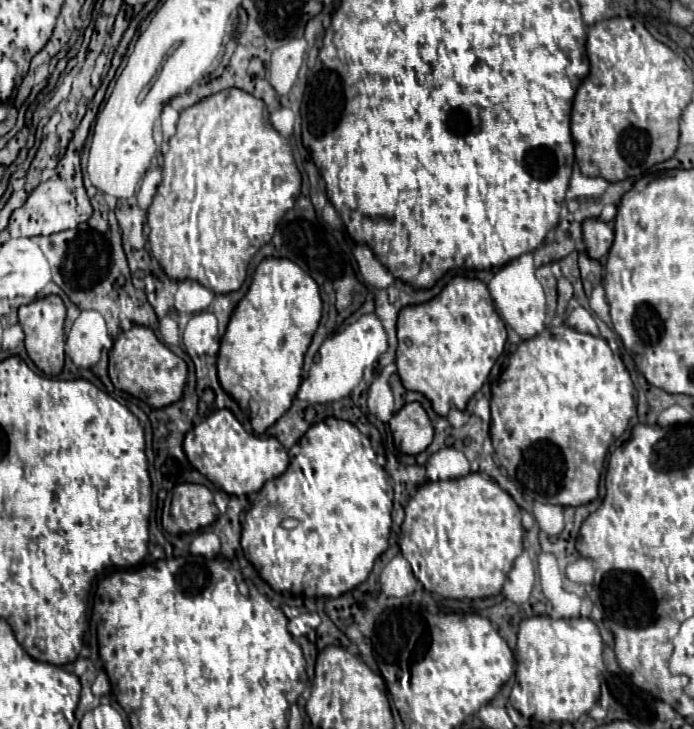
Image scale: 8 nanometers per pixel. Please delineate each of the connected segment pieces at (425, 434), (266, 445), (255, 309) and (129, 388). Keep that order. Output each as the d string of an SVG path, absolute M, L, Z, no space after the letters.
M419 402L405 404L389 422L395 446L405 454L423 452L433 440L433 424Z
M217 410L191 432L187 432L183 450L189 462L203 476L207 476L216 489L235 496L259 492L267 480L281 476L289 466L289 454L277 438L249 434L229 410Z
M265 258L257 266L249 292L237 304L229 320L229 326L221 338L221 348L217 356L219 382L223 390L231 394L235 402L241 406L241 410L249 416L249 422L257 434L259 432L263 434L289 410L301 384L303 358L319 326L321 310L323 310L323 302L317 282L311 276L307 276L307 272L303 272L303 268L299 268L295 262L287 258Z
M133 326L129 332L119 334L119 338L115 340L109 352L108 375L115 388L145 400L153 408L163 408L181 398L183 386L187 382L187 364L177 354L173 354L165 344L161 344L159 338L153 334L153 330L149 330L147 326Z

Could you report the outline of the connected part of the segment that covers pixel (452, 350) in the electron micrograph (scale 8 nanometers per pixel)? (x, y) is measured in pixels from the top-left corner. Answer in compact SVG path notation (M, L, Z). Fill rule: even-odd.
M455 276L439 296L425 304L405 306L397 318L397 372L401 376L401 384L407 390L421 392L433 406L439 416L447 416L451 408L465 410L469 398L481 390L485 384L495 360L501 356L507 330L499 314L495 312L493 300L489 296L487 286L481 280L471 280L463 276Z

